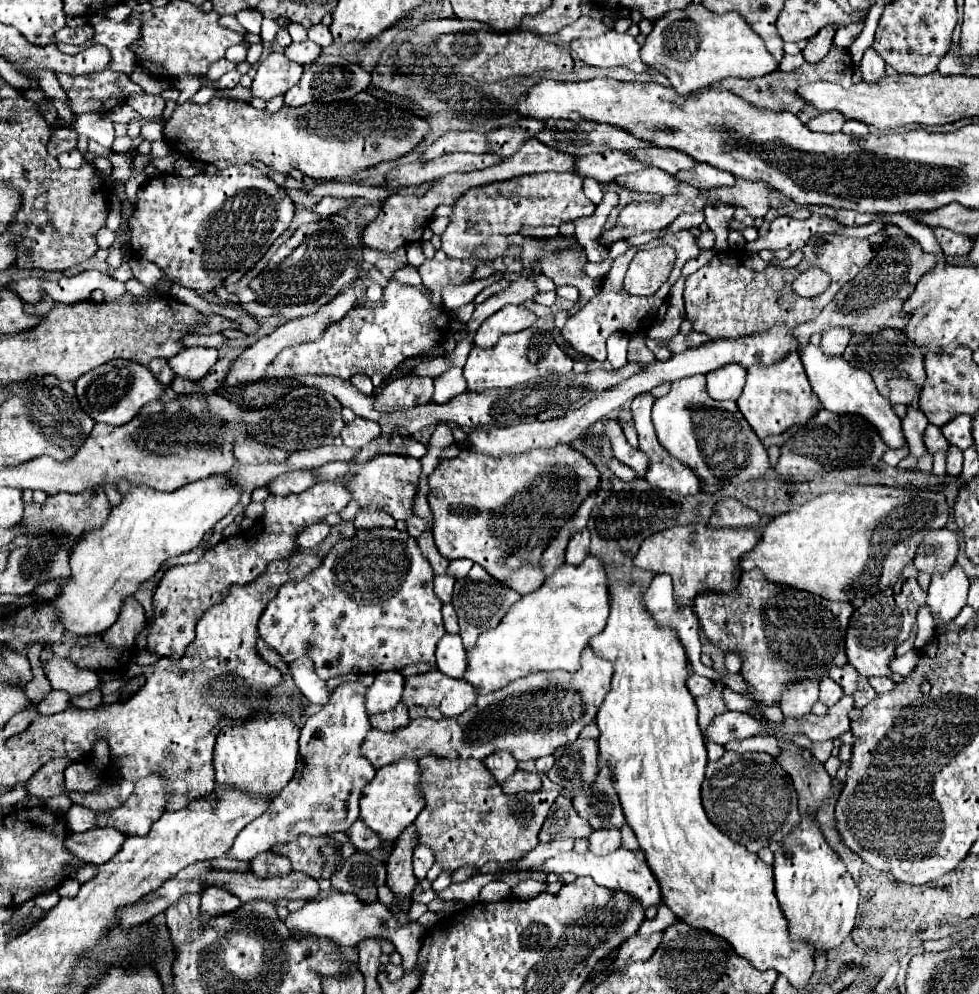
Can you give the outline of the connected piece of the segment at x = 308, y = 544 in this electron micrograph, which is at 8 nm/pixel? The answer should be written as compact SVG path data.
M321 521L321 523L315 523L307 529L303 529L299 535L297 535L297 545L301 549L311 549L315 545L319 545L319 541L323 541L323 537L327 537L327 533L331 531L331 525Z

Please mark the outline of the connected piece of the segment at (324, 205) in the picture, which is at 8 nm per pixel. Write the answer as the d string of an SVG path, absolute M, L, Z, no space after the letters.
M323 197L323 199L321 199L317 205L315 205L313 213L315 213L317 217L323 217L323 219L327 219L327 217L331 217L331 215L335 215L335 213L343 211L343 209L349 209L349 207L353 207L353 199Z

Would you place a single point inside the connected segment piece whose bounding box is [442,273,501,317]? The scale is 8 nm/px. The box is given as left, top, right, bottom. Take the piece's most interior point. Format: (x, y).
(454, 296)

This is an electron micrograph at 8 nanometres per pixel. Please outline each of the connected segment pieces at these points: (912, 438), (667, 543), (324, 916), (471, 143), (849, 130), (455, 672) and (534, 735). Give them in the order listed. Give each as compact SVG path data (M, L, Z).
M909 407L909 413L903 419L903 433L905 433L907 445L909 445L909 455L913 455L917 459L927 455L927 449L923 445L923 431L925 431L927 423L929 423L927 417L919 409L913 409L913 407Z
M677 525L673 529L661 531L651 535L649 539L643 541L639 553L635 555L633 563L639 569L651 571L655 575L659 573L667 573L673 579L673 587L675 587L675 597L681 605L693 605L695 597L703 591L717 591L717 593L727 593L731 589L737 587L739 581L739 559L757 545L761 535L761 527L751 527L751 529L711 529L707 525Z
M331 893L325 899L309 901L309 903L305 903L303 909L299 909L295 913L289 913L289 917L285 919L285 925L293 931L309 933L309 935L315 935L315 937L329 937L337 945L345 945L345 947L353 947L353 945L357 945L359 941L363 941L367 937L385 937L401 953L405 973L413 971L413 967L417 965L417 953L419 953L423 937L427 933L426 928L418 922L399 925L391 917L391 911L389 911L387 905L383 905L381 901L363 903L353 893Z
M447 131L433 145L429 145L421 157L429 161L429 159L435 159L447 153L457 153L457 151L491 153L491 145L487 137L477 131Z
M845 121L843 133L853 135L853 137L865 137L869 133L869 127L865 123L861 123L861 121Z
M445 633L437 645L437 667L441 673L463 679L463 669L467 669L467 651L459 635Z
M585 647L581 667L575 673L531 673L493 693L479 695L477 703L457 717L443 717L439 721L419 717L393 733L371 729L361 745L361 755L369 759L375 769L399 759L421 759L427 755L443 759L473 757L479 761L495 751L509 751L517 761L551 755L557 747L575 741L579 731L595 719L611 685L611 675L613 665L597 657L591 647Z

